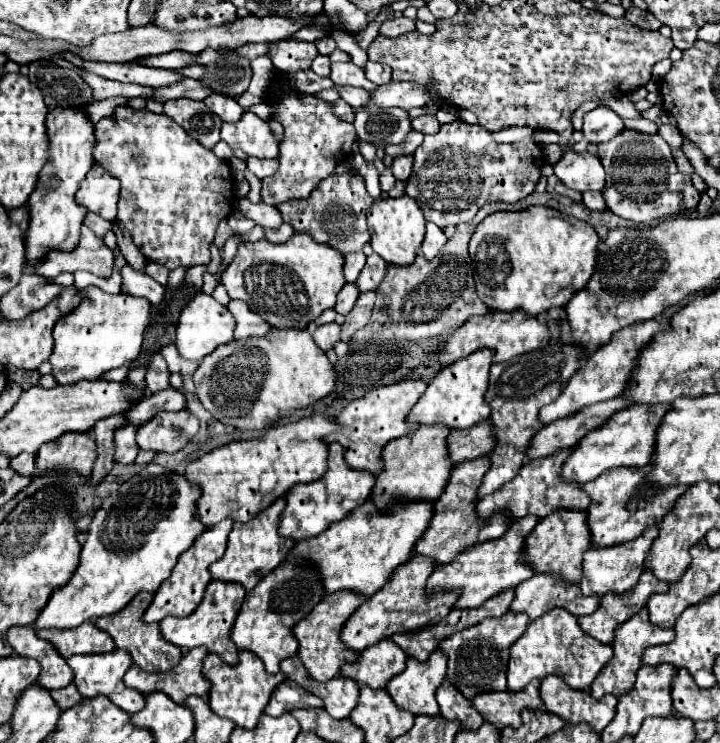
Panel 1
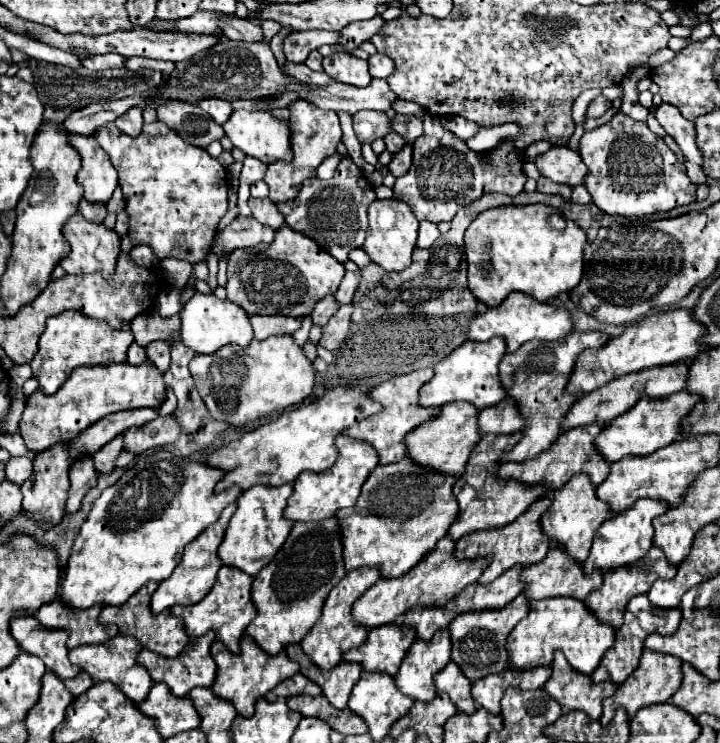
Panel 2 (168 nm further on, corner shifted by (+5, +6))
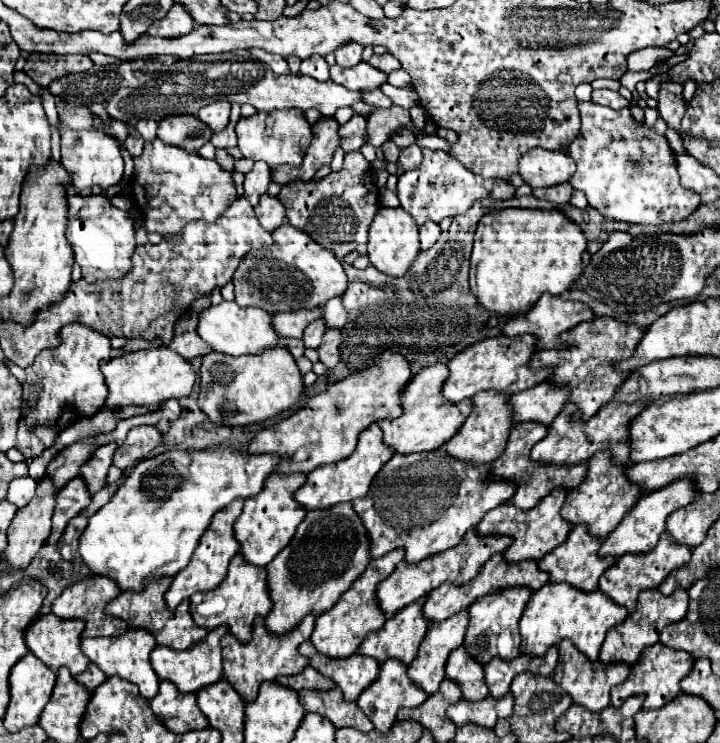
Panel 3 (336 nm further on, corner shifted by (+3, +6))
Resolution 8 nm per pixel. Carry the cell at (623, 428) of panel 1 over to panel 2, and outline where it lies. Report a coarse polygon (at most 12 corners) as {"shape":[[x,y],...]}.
{"shape":[[700,397],[640,399],[596,437],[608,463],[680,437]]}

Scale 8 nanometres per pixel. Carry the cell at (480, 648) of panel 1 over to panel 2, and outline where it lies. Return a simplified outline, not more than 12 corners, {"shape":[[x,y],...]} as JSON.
{"shape":[[520,593],[504,609],[460,613],[452,661],[470,681],[508,667],[506,639],[528,613]]}

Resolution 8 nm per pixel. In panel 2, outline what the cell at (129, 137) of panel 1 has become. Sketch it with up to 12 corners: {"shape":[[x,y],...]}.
{"shape":[[156,121],[96,131],[130,237],[200,263],[228,209],[206,149]]}

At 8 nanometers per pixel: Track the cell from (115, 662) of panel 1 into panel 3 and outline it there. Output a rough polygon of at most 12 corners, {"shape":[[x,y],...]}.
{"shape":[[144,629],[82,641],[82,653],[108,677],[158,693],[150,667],[154,637]]}

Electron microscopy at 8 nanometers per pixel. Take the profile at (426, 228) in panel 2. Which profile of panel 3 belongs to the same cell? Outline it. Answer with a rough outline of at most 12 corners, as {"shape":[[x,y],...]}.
{"shape":[[434,221],[420,225],[420,249],[430,249],[440,237]]}

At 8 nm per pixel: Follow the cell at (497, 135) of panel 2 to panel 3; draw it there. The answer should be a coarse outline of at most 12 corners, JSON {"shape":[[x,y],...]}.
{"shape":[[438,135],[418,137],[420,147],[452,151],[452,143]]}

